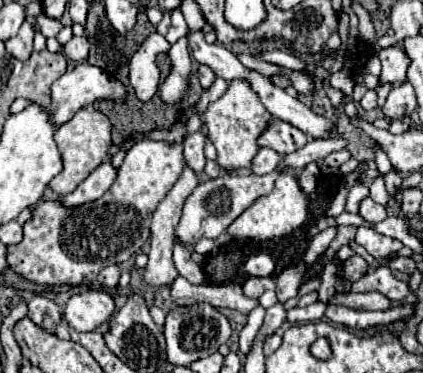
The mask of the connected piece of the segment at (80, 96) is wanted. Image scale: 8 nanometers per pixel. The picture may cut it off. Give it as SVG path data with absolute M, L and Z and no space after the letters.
M78 63L72 71L66 71L58 81L54 81L52 85L52 105L50 105L50 117L52 117L52 123L56 127L64 125L66 121L70 121L78 109L86 107L86 105L92 105L94 101L100 101L100 99L108 99L108 101L124 101L126 97L126 87L112 79L102 67L98 65L90 65L90 63Z

